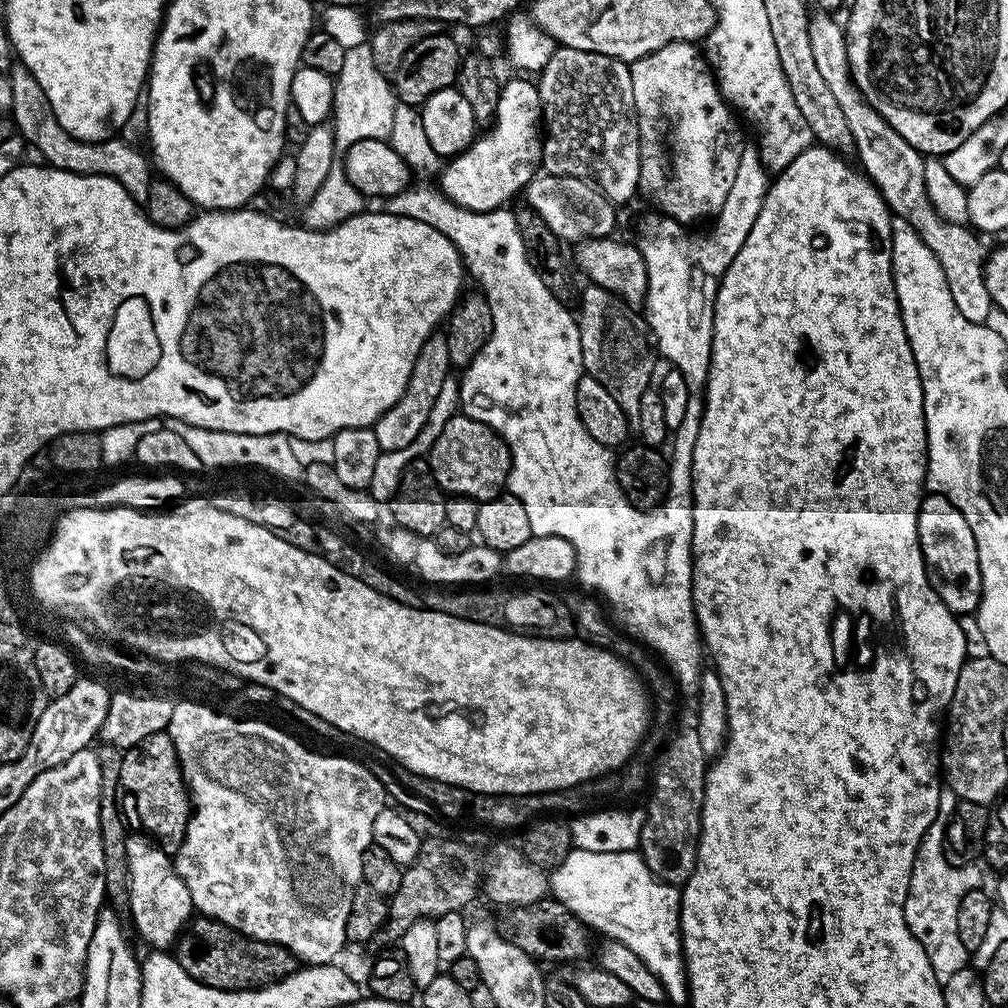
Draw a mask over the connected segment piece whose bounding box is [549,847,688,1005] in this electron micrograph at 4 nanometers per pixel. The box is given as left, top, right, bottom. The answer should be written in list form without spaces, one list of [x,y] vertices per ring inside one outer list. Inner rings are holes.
[[[573,847],[569,856],[549,873],[549,893],[562,906],[571,909],[589,929],[601,932],[601,937],[622,942],[630,946],[650,971],[654,978],[662,982],[665,997],[676,1004],[684,1004],[688,999],[688,969],[684,963],[684,948],[680,945],[680,894],[675,884],[662,882],[646,866],[639,851],[615,852],[614,854],[594,854],[594,850]]]

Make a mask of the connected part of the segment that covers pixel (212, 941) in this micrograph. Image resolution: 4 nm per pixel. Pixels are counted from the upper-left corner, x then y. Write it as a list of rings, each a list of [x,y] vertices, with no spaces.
[[[197,915],[180,933],[180,939],[174,945],[174,957],[190,978],[222,991],[266,987],[298,968],[298,957],[286,946],[247,936],[221,920],[201,915]]]

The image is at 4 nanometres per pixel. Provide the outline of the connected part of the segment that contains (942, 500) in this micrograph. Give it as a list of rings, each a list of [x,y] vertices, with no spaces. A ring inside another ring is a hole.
[[[928,494],[920,501],[918,510],[918,542],[924,555],[926,574],[932,589],[942,598],[942,602],[957,617],[975,613],[982,598],[982,570],[978,566],[978,542],[974,542],[974,530],[970,530],[970,522],[962,518],[962,510],[954,506],[946,497]]]

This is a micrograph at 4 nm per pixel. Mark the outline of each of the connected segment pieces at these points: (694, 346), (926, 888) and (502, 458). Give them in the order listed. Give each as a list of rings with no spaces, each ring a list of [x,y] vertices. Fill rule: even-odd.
[[[748,155],[740,157],[734,186],[730,186],[730,194],[726,194],[726,202],[714,218],[710,232],[691,236],[688,233],[691,231],[685,230],[672,217],[655,214],[643,220],[641,236],[636,240],[646,262],[648,276],[642,315],[651,335],[658,341],[659,355],[664,355],[686,382],[688,397],[684,428],[688,430],[699,428],[704,417],[704,388],[710,374],[720,277],[745,244],[768,193],[769,173],[755,155]]]
[[[941,787],[938,814],[930,830],[926,830],[926,834],[920,839],[904,903],[906,926],[910,934],[918,938],[922,950],[926,950],[926,958],[930,958],[930,966],[941,986],[948,981],[950,974],[958,974],[958,970],[969,967],[970,954],[966,946],[962,946],[962,938],[958,938],[958,906],[966,893],[981,887],[982,884],[975,863],[968,862],[961,866],[953,862],[946,851],[948,819],[957,803],[958,798],[952,793],[951,788]]]
[[[457,414],[446,422],[442,434],[426,453],[426,459],[438,486],[446,494],[468,496],[477,502],[494,498],[507,485],[508,472],[512,468],[510,444],[501,433],[489,424]]]

